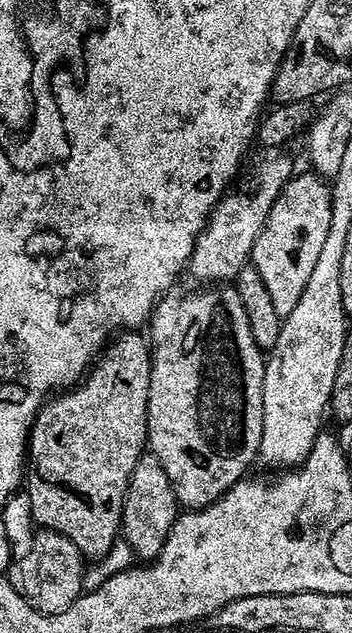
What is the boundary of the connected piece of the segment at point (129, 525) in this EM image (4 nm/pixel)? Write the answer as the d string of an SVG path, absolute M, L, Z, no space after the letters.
M153 458L140 459L133 474L127 479L127 493L123 503L123 523L121 525L122 539L131 547L132 557L140 561L150 562L159 555L165 546L169 530L177 519L177 505L173 486L161 470L161 466Z

